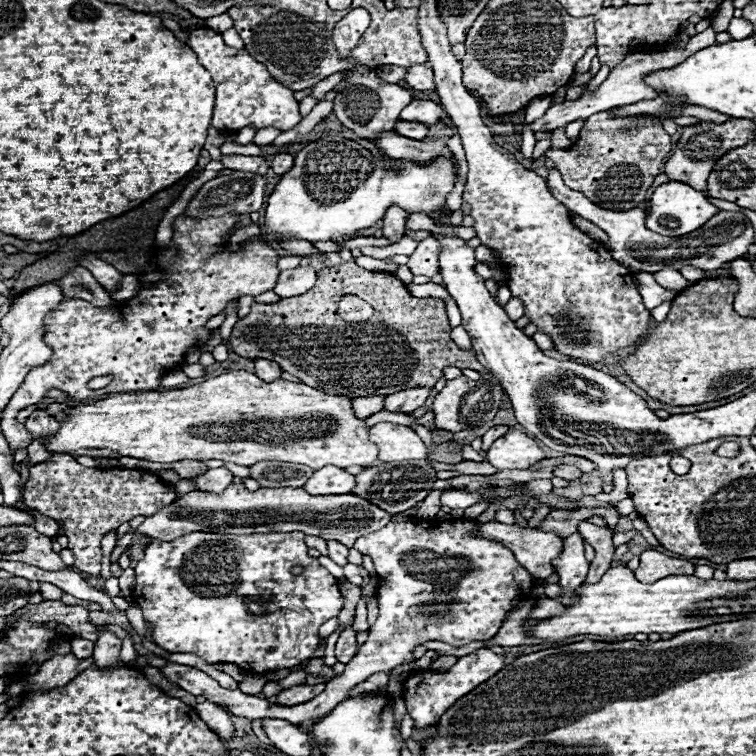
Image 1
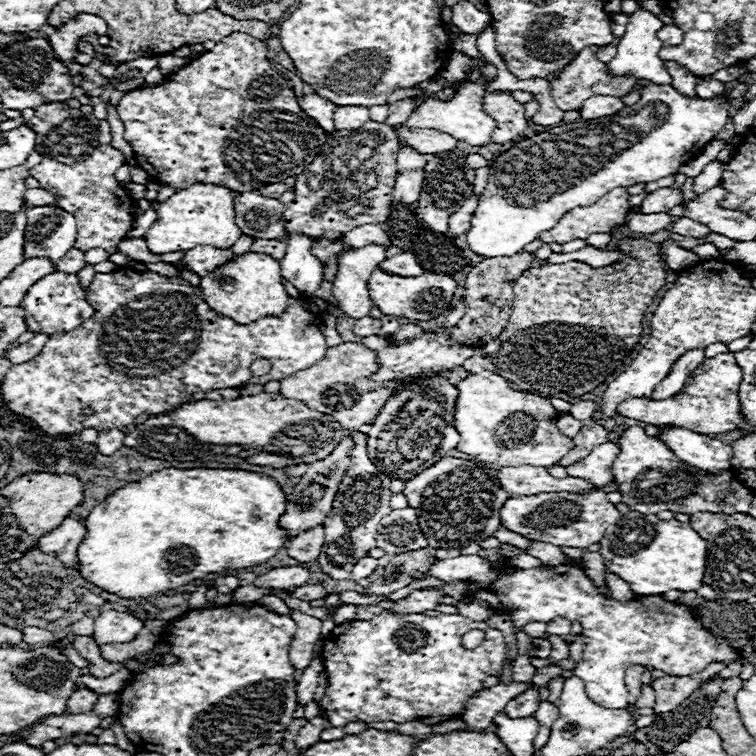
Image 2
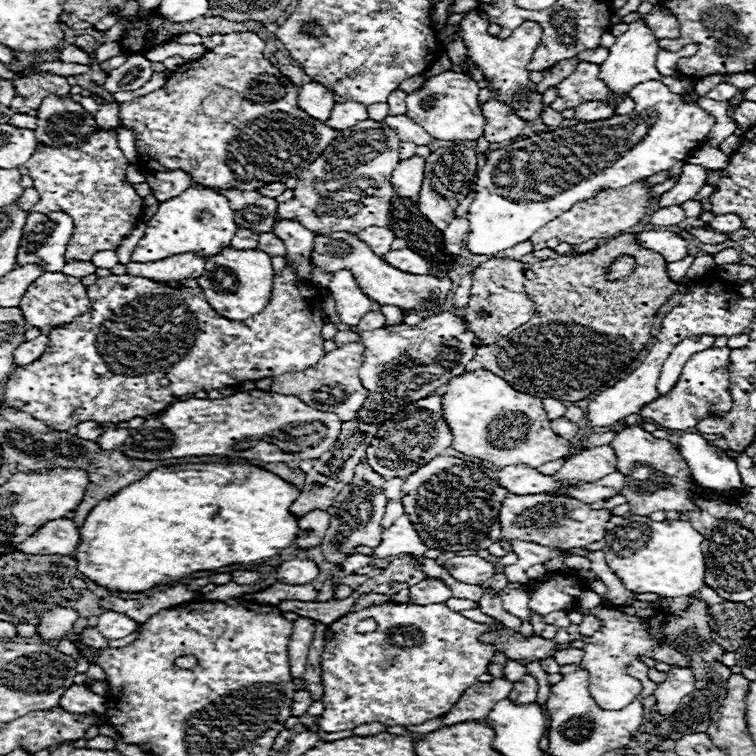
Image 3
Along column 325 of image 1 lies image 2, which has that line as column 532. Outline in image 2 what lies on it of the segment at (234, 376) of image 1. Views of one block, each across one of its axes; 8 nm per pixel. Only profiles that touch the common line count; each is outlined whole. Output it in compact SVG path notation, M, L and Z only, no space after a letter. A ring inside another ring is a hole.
M480 372L480 374L470 374L468 378L460 380L458 384L458 404L456 404L456 430L460 432L460 444L458 450L470 456L476 456L482 462L490 462L496 466L540 466L540 468L548 468L552 464L556 464L560 458L564 458L572 448L574 442L564 436L558 426L556 426L556 418L550 420L540 420L540 408L550 404L550 398L540 398L538 394L530 394L530 392L522 392L522 390L512 390L508 386L508 382L494 374L494 372Z

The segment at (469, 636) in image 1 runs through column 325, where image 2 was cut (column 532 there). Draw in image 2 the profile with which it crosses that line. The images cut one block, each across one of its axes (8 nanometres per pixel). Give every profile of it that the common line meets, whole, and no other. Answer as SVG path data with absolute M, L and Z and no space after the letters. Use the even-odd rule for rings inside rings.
M530 690L530 692L524 692L520 696L516 696L516 700L510 700L504 708L504 712L510 716L510 718L526 718L526 716L534 716L534 712L538 710L538 692L536 690Z

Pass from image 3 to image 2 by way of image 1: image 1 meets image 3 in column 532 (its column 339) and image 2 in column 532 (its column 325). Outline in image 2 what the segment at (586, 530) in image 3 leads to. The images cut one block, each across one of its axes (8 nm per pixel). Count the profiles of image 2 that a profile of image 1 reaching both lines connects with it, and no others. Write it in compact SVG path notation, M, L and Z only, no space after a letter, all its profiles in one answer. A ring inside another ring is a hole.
M592 490L586 494L572 492L546 492L540 496L516 496L508 498L500 510L500 522L528 540L540 540L556 546L568 548L586 548L600 542L606 528L618 524L622 514L614 504L608 502L606 494Z

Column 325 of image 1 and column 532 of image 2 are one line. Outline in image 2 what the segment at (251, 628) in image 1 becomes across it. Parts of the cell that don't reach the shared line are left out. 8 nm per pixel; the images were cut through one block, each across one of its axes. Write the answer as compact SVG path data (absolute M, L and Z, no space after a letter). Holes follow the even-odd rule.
M468 554L468 556L456 556L448 560L434 560L430 570L426 572L428 576L434 576L442 580L444 584L460 580L468 584L468 596L472 600L486 602L492 610L504 612L510 616L514 630L524 630L528 622L552 622L554 618L566 618L570 622L578 622L582 626L582 642L584 642L584 662L574 668L574 674L584 680L588 696L604 706L604 708L626 708L630 706L630 694L624 684L624 674L626 668L640 664L640 666L652 666L656 670L662 670L666 676L692 676L700 674L708 664L712 662L738 662L740 660L740 650L730 648L728 644L718 642L706 628L704 624L694 616L694 610L686 604L680 602L668 602L662 596L634 596L628 602L618 602L610 598L606 592L600 592L592 584L592 580L584 574L584 570L570 562L570 564L560 564L560 566L540 566L540 568L516 568L512 564L504 564L502 568L494 568L488 560L480 558L478 554Z

